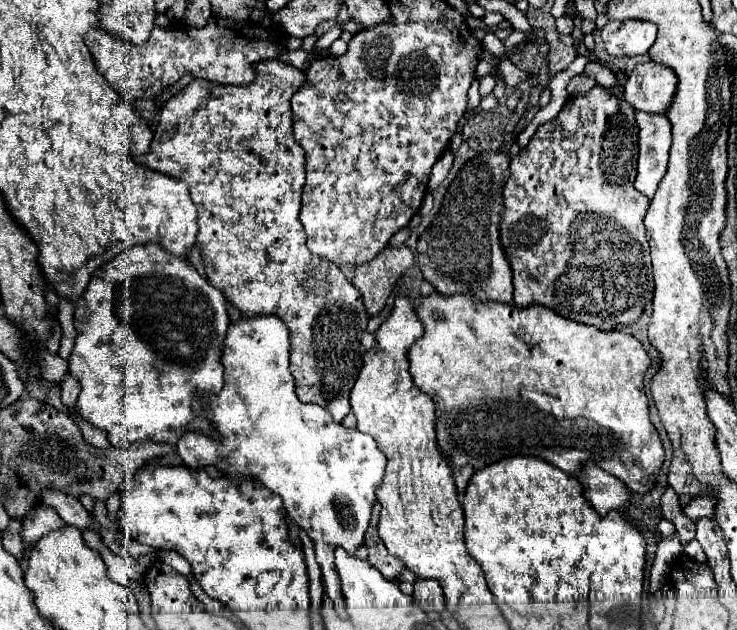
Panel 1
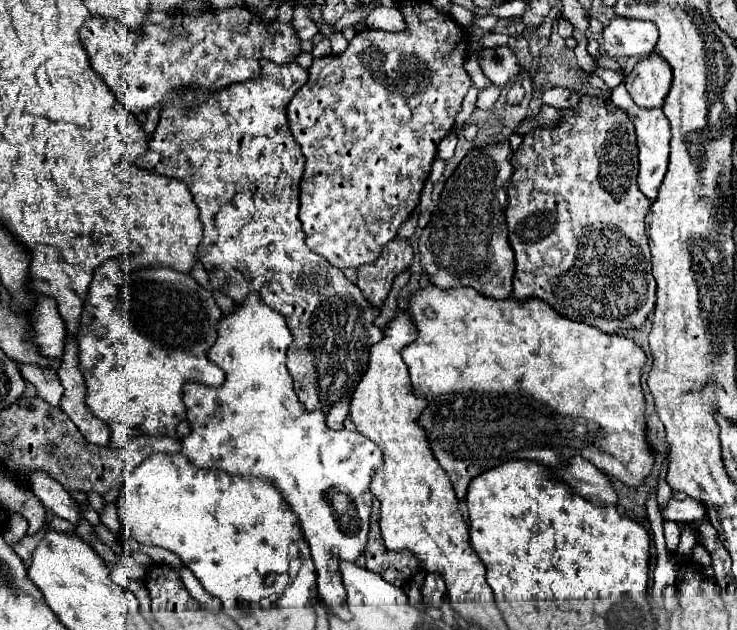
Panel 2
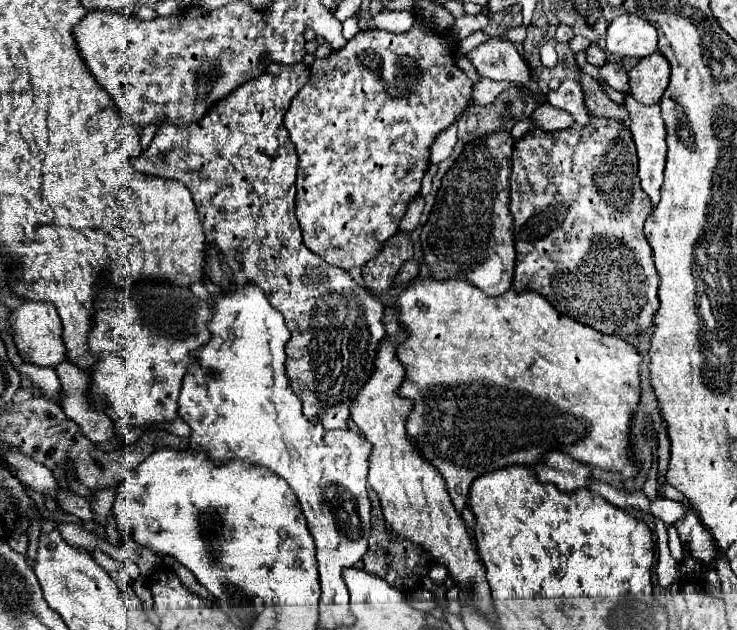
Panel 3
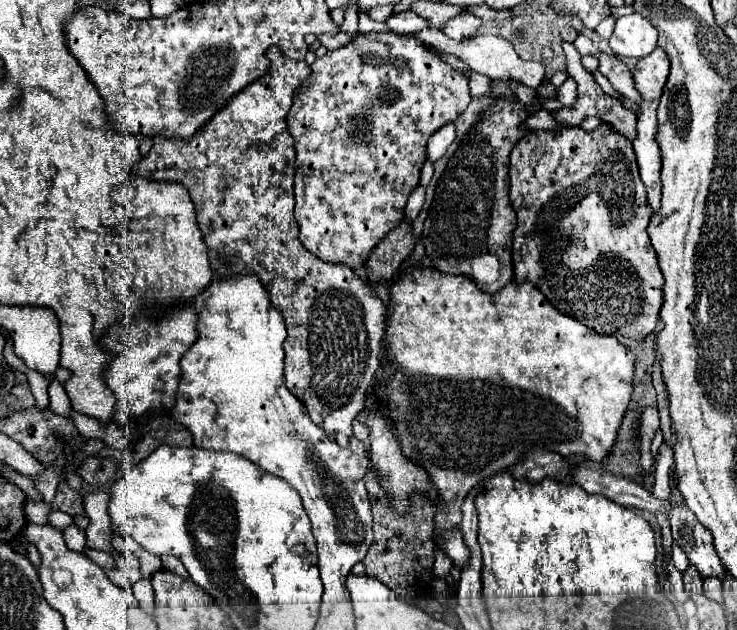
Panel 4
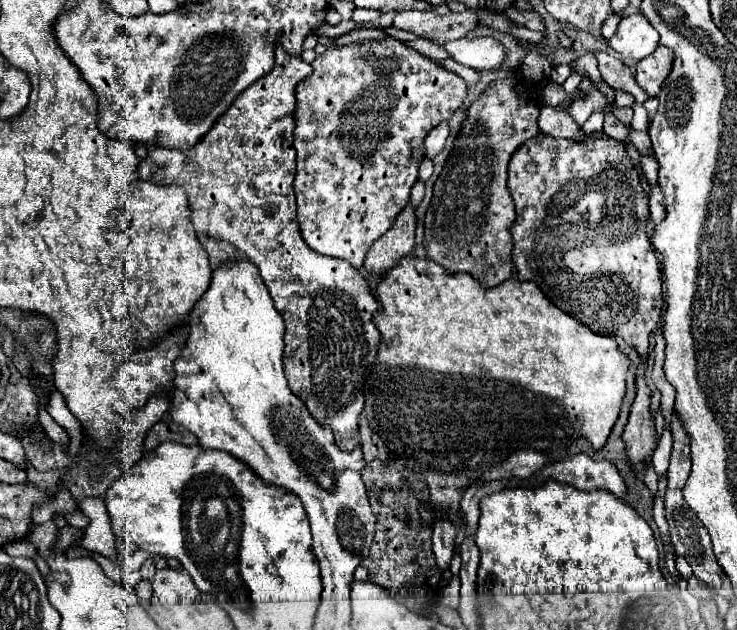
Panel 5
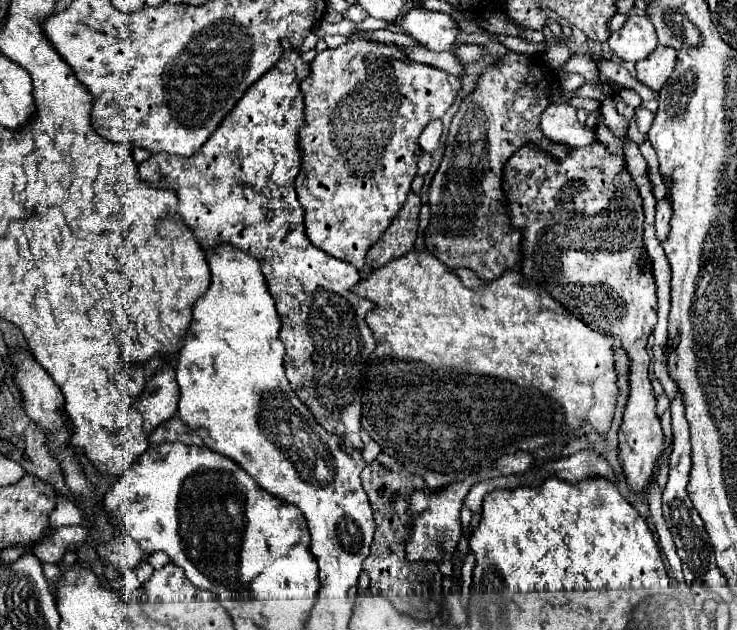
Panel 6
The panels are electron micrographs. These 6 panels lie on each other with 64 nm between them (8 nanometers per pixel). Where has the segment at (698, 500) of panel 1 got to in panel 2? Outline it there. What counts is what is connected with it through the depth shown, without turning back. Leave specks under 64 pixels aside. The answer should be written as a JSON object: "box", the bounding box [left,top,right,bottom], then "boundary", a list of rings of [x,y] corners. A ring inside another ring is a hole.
{"box":[660,498,704,524],"boundary":[[[670,498],[668,504],[664,508],[660,508],[660,512],[662,512],[664,520],[672,520],[676,524],[692,522],[692,520],[694,522],[702,522],[704,520],[704,508],[696,500],[690,500],[690,498],[686,498],[682,502]]]}

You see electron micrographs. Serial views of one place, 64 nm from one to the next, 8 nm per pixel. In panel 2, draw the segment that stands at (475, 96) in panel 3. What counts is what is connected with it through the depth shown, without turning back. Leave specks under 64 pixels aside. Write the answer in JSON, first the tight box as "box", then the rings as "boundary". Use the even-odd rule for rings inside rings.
{"box":[476,84,502,108],"boundary":[[[488,84],[486,88],[482,88],[482,90],[478,92],[478,102],[476,102],[476,106],[478,106],[478,108],[490,108],[490,106],[498,100],[500,92],[502,92],[502,88],[498,88],[498,86],[494,86],[494,84]]]}

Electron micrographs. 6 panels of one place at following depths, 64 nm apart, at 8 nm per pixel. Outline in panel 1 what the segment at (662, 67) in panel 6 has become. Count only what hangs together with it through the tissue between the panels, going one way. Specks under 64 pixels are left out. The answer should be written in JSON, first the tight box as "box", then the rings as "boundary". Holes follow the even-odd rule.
{"box":[624,60,676,114],"boundary":[[[654,60],[638,64],[624,86],[626,102],[648,114],[666,114],[676,92],[676,74]]]}

